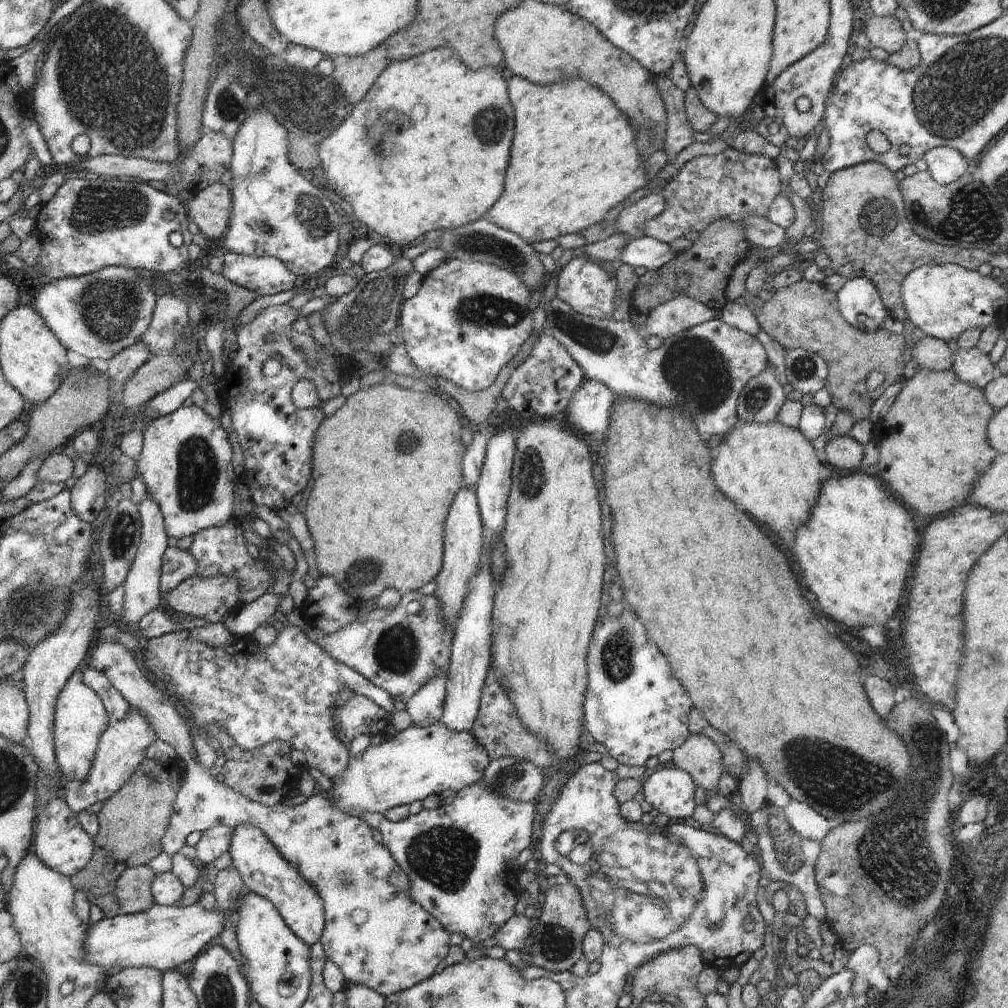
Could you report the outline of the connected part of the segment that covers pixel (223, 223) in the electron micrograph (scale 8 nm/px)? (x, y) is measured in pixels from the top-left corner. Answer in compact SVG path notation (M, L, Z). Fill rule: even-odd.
M214 183L197 192L188 205L188 216L208 239L225 236L231 210L232 195L228 186Z

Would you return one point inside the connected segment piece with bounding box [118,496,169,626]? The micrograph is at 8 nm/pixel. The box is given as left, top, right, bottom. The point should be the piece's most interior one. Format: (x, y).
(142, 594)

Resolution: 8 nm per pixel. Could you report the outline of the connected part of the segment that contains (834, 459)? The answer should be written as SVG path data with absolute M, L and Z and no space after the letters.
M850 435L832 437L825 444L826 465L835 473L854 472L863 461L863 446Z

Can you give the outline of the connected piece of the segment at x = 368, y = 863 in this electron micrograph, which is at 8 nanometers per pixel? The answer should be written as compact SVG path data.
M100 642L94 652L90 654L88 666L106 675L110 684L117 688L128 704L140 711L145 719L149 720L157 738L168 742L177 752L177 760L183 768L183 785L177 794L173 804L173 811L161 840L161 847L166 854L172 856L180 853L185 845L185 838L194 830L202 830L226 825L237 827L238 825L252 825L261 830L268 840L276 847L276 850L295 868L308 884L318 893L323 900L325 908L325 927L319 942L322 943L327 960L332 960L340 972L342 972L345 985L364 985L382 996L394 994L394 992L406 991L407 988L416 986L423 980L436 974L436 966L446 958L448 949L451 947L451 934L429 912L409 895L409 880L406 873L392 858L390 851L374 841L371 826L354 815L343 813L333 807L324 795L312 795L307 800L295 807L283 806L282 803L267 807L251 801L223 782L216 780L208 767L204 767L198 761L196 749L190 737L188 720L182 712L163 692L160 687L146 676L141 664L134 653L123 644Z

